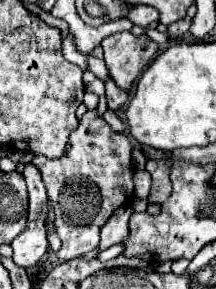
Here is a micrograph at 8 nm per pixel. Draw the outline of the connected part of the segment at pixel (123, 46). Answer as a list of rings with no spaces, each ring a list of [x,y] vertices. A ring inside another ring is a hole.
[[[129,31],[113,33],[101,43],[105,51],[105,63],[113,81],[129,91],[133,81],[143,73],[143,69],[157,55],[159,45],[153,43],[147,35],[135,37]]]

